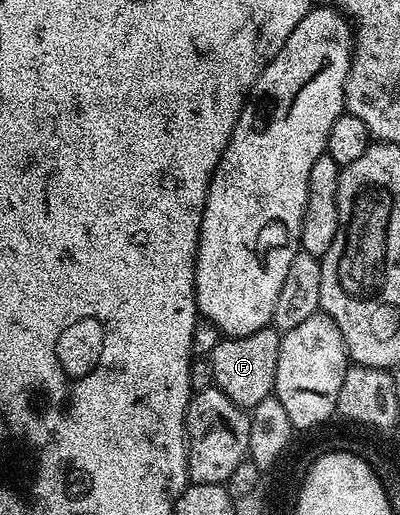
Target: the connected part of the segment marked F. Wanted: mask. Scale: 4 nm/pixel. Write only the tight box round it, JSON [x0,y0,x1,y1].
[208,327,281,411]

